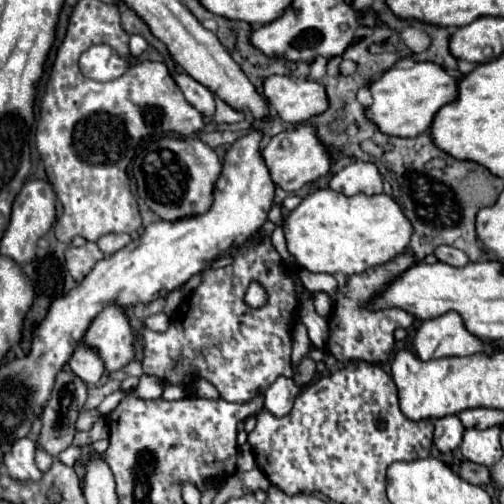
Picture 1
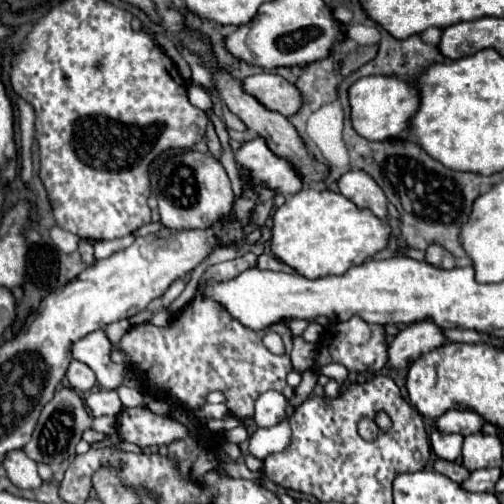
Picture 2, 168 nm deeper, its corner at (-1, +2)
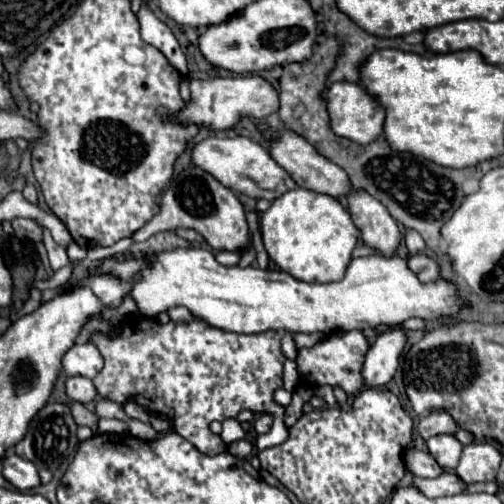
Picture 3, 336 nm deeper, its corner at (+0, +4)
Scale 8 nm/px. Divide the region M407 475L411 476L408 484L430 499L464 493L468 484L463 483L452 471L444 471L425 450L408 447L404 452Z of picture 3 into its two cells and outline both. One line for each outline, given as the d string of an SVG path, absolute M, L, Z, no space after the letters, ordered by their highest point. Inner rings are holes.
M408 447L404 452L404 463L407 475L424 478L435 478L443 473L443 468L425 450Z
M444 471L435 478L411 476L408 484L430 499L464 493L468 484L463 483L459 476L452 471Z

